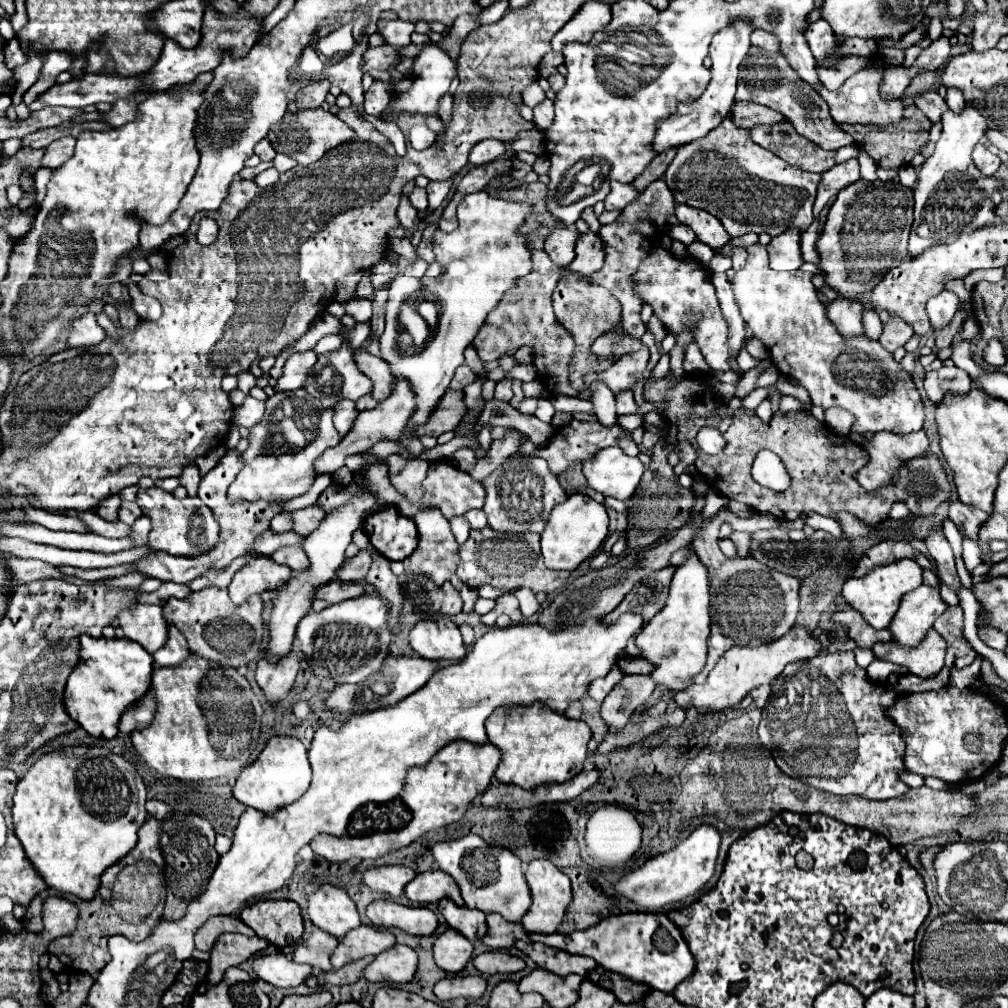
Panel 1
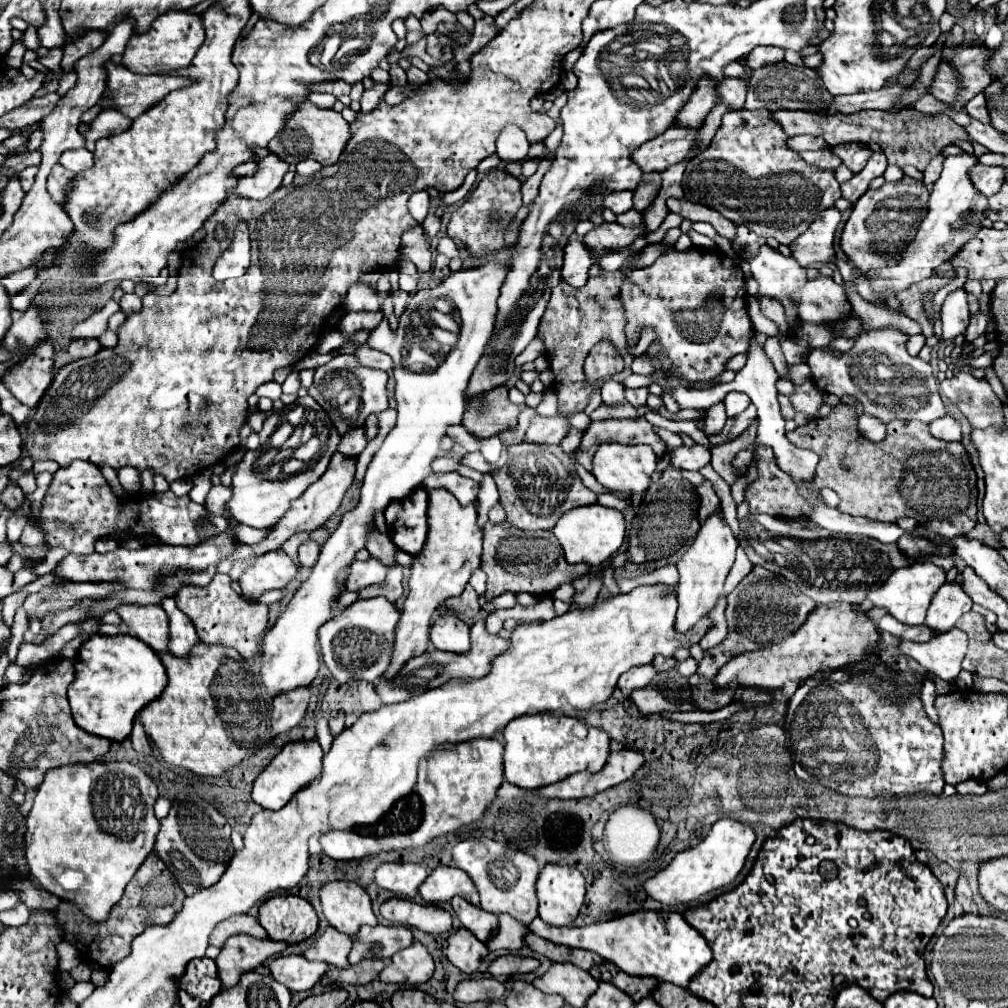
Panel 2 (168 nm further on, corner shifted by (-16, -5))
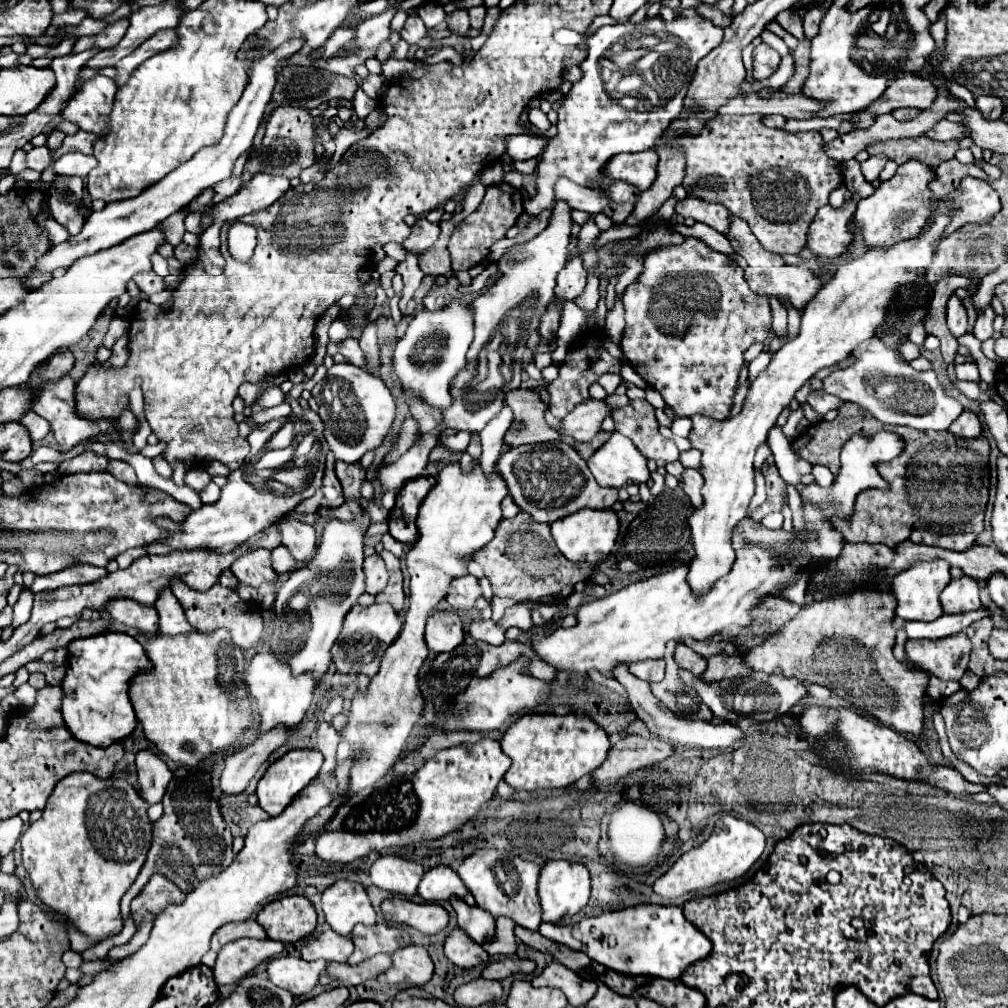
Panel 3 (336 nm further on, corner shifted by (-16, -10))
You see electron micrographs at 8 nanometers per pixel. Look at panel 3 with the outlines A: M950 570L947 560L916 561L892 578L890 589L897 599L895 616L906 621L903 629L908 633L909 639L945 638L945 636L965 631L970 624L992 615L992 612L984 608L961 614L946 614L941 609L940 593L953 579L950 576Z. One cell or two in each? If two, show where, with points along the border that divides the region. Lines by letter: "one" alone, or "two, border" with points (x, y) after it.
A: two, border (944, 614), (929, 621), (906, 621)

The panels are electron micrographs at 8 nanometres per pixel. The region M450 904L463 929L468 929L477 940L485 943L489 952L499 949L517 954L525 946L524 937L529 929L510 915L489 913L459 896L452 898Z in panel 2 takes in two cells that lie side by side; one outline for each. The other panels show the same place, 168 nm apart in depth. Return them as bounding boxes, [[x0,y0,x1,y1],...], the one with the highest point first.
[[450,896,499,944],[486,914,528,954]]

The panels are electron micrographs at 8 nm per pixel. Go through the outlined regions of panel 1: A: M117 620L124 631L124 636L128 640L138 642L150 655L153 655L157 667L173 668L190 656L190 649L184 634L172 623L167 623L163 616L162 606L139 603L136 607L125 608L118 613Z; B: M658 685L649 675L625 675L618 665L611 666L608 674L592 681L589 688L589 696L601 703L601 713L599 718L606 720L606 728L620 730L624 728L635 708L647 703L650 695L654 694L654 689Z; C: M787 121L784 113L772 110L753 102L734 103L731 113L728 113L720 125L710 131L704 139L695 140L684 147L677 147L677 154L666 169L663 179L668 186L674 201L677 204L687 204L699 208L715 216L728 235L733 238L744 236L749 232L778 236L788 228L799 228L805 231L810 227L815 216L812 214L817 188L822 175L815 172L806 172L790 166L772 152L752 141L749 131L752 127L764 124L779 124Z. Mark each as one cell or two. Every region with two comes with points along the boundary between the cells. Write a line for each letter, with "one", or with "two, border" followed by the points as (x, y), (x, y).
A: two, border (168, 623), (167, 638), (152, 654)
B: two, border (624, 674), (612, 689), (601, 703)
C: two, border (731, 112), (731, 118), (741, 127), (749, 130)

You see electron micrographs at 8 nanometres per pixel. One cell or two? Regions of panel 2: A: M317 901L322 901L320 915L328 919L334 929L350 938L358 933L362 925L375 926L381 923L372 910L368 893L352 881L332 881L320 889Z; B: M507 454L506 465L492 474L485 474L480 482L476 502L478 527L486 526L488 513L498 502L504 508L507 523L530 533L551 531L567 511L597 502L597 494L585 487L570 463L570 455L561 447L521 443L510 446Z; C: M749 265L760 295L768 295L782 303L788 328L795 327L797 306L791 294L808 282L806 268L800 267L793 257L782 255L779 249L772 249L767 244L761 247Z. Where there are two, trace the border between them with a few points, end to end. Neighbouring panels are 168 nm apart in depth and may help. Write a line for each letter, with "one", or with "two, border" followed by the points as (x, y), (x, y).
A: one
B: two, border (491, 474), (496, 488), (499, 501)
C: one

